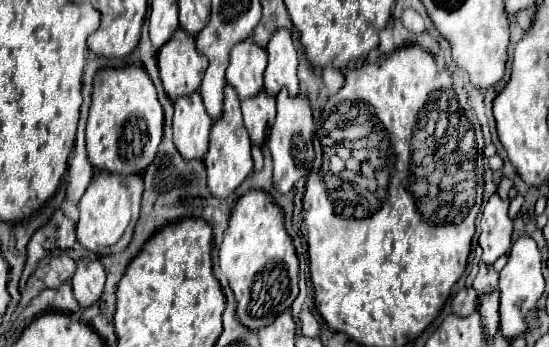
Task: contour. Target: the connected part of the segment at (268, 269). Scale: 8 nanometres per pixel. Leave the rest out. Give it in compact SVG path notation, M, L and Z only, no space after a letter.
M251 189L237 201L219 249L219 267L229 279L237 299L237 317L245 327L261 329L291 307L299 293L299 259L295 255L293 239L283 227L283 209L269 193Z

